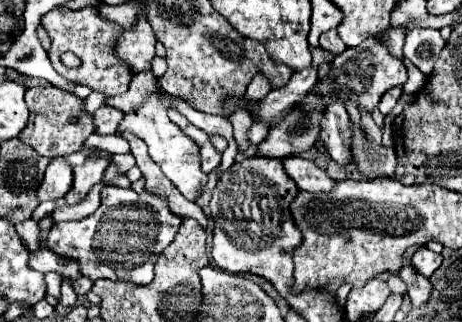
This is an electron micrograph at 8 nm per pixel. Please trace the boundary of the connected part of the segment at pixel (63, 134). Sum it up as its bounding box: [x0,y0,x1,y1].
[19,87,91,157]

